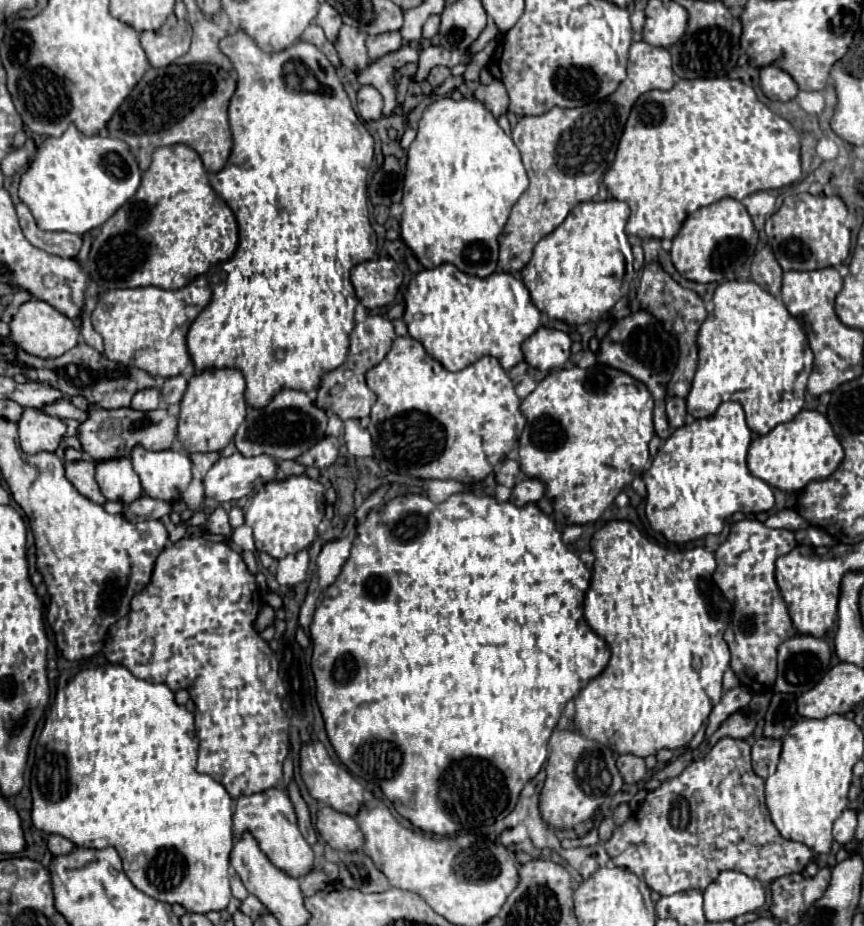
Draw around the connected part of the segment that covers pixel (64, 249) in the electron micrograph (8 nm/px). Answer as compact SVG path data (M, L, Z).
M24 203L16 205L16 215L18 215L18 221L20 221L24 237L30 239L30 243L34 247L38 247L38 249L42 249L46 253L64 257L64 259L74 259L80 253L80 247L82 247L82 237L80 235L70 233L70 243L64 243L66 241L64 235L60 235L60 233L48 233L48 231L38 229L36 223L34 223L34 217L30 213L30 209Z

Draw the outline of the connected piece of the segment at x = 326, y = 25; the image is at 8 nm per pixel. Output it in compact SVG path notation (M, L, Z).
M322 3L322 5L320 5L320 11L318 11L318 15L316 15L316 23L324 29L324 33L326 33L326 37L328 37L330 41L336 39L336 33L338 33L340 27L342 27L342 19L340 19L338 11L336 11L330 3Z

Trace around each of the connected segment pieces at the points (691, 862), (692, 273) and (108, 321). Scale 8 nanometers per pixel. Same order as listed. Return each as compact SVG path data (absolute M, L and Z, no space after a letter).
M730 737L720 739L706 757L692 761L678 777L648 793L642 807L624 825L616 827L610 841L606 841L606 853L616 867L638 875L660 895L674 895L686 889L704 891L726 869L740 871L768 885L776 877L802 873L814 857L804 843L788 841L778 833L764 803L764 779L750 765L750 743Z
M722 199L688 215L672 239L670 257L676 271L696 283L722 283L728 271L740 269L756 251L758 233L744 205L736 199Z
M204 275L176 291L164 291L160 287L114 289L100 295L92 311L92 325L104 339L104 353L108 359L144 369L152 377L168 379L192 365L186 333L210 299L212 289Z

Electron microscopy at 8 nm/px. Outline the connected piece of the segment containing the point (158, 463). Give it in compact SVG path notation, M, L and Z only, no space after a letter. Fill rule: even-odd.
M136 445L130 459L148 497L178 501L192 481L192 461L186 453L172 449L148 451Z

